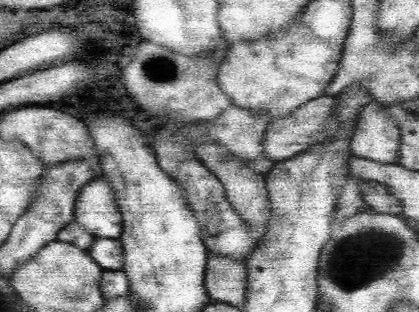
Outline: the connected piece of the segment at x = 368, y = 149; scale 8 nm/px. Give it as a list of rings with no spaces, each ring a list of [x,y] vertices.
[[[375,100],[357,116],[351,134],[351,156],[379,164],[397,164],[401,140],[399,126],[389,118],[385,106]]]

